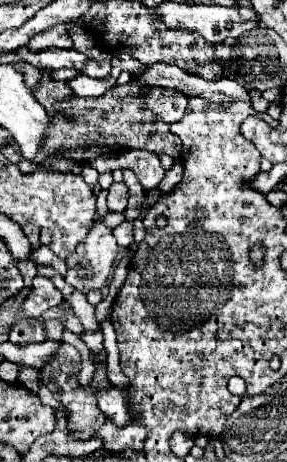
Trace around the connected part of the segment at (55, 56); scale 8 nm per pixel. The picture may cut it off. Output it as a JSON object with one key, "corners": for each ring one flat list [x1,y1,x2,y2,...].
{"corners":[[26,46,16,50,26,62,38,66,38,68,70,68,82,72,84,66,88,64,88,58,76,50,64,50,64,48,48,48,38,54,30,52]]}

